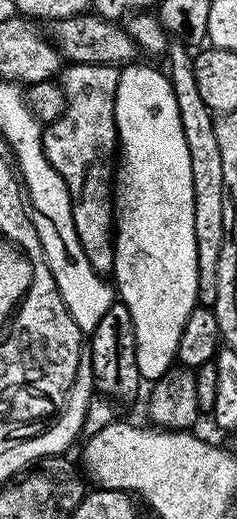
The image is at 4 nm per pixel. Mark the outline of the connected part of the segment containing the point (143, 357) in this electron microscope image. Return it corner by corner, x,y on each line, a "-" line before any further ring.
141,62
125,65
116,86
116,126
120,159
114,178
114,270
113,283
121,303
128,306
136,326
136,366
143,381
158,380
175,367
180,330
198,304
196,270
196,226
194,225
194,183
174,91
169,75

